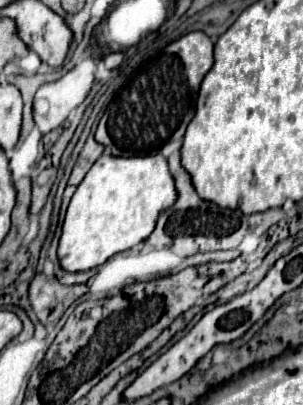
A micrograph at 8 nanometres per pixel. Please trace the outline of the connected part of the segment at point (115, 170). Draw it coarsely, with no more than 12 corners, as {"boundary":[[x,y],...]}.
{"boundary":[[162,154],[102,155],[58,258],[92,270],[146,240],[178,198]]}

